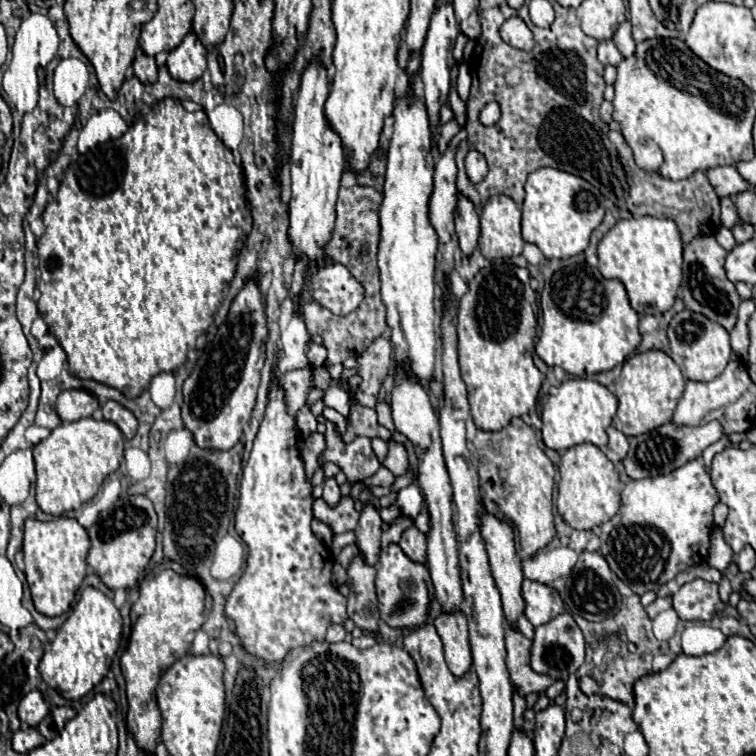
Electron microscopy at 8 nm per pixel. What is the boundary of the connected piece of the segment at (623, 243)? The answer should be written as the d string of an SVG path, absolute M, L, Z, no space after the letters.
M620 219L598 243L598 269L606 279L624 283L630 305L640 315L662 315L674 305L682 281L682 239L672 219Z

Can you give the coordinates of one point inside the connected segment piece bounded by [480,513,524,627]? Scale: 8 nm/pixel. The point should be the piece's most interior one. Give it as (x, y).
(506, 569)

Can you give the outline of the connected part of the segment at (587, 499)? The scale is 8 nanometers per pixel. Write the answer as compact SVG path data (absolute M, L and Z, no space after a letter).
M582 443L566 449L562 453L562 463L558 467L558 499L556 507L562 519L574 529L592 529L606 523L620 509L620 491L622 483L612 461L592 443Z

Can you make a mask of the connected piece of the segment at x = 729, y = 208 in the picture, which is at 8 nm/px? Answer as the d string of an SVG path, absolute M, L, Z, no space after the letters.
M724 197L724 199L720 201L720 205L722 205L722 225L724 225L724 227L732 229L736 223L740 223L740 219L738 219L738 215L736 215L736 209L734 209L734 205L732 205L732 199Z

